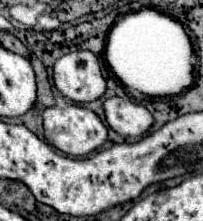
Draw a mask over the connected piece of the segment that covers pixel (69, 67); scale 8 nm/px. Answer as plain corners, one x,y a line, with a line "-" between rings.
89,50
61,56
53,66
55,88
73,102
93,102
105,92
99,60

